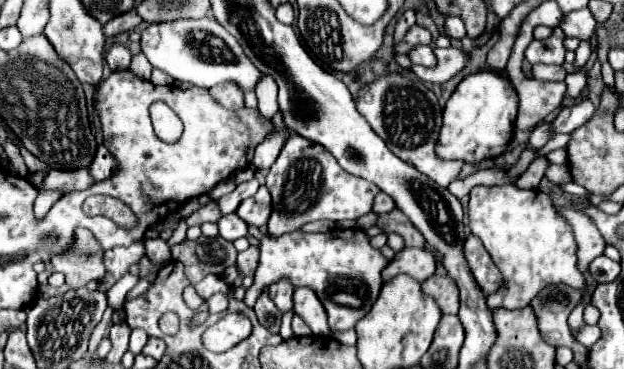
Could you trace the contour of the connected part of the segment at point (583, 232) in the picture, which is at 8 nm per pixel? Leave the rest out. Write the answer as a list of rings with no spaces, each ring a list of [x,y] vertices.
[[[555,208],[555,210],[567,218],[567,222],[571,224],[571,228],[575,232],[575,238],[579,240],[579,270],[585,272],[589,268],[591,260],[603,254],[606,242],[603,240],[603,236],[599,234],[599,230],[595,228],[595,224],[584,213],[571,208]]]

